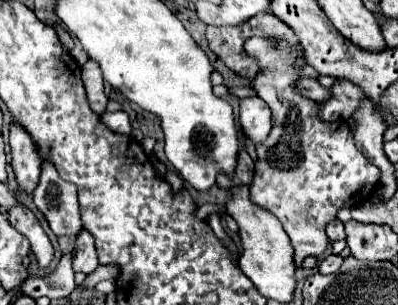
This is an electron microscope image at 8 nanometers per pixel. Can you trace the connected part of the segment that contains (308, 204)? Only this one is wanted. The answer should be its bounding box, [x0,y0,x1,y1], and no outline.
[244,37,380,269]

